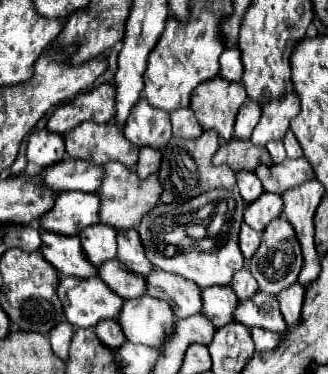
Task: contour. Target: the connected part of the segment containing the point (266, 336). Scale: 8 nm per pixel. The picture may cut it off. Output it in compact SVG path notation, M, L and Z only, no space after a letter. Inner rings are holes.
M251 329L251 333L253 333L257 351L273 351L281 341L279 335L273 335L271 331L265 331L265 329Z

